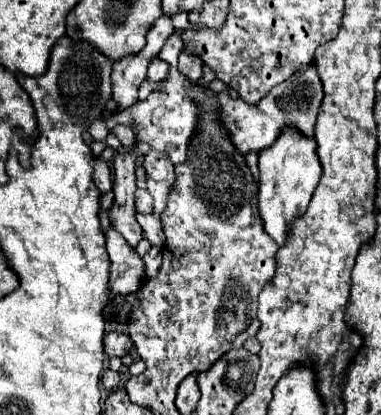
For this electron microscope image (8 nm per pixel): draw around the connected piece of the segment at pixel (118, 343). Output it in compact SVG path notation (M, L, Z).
M111 331L105 335L105 355L111 357L125 357L133 347L133 341L129 339L127 333Z

